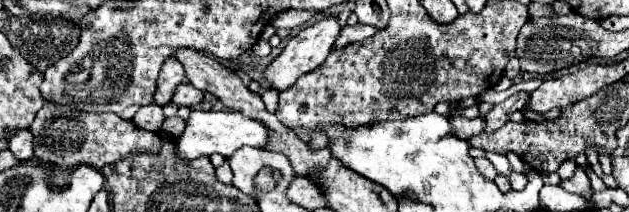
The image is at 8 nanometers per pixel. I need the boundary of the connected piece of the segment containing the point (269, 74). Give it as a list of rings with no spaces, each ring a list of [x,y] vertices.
[[[325,16],[321,22],[315,22],[313,26],[303,28],[297,36],[293,36],[287,42],[283,52],[267,66],[265,78],[271,82],[271,88],[277,88],[281,92],[281,90],[293,86],[301,74],[319,68],[325,62],[325,58],[329,56],[331,46],[335,44],[339,34],[341,34],[341,26],[339,26],[339,18],[337,16]]]

